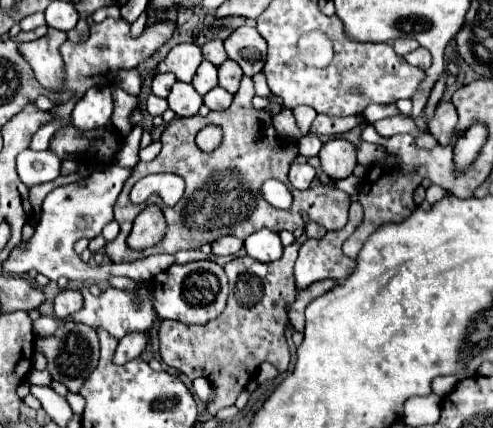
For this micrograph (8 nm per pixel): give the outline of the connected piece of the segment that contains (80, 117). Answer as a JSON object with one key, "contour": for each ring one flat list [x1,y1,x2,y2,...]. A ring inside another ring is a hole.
{"contour":[[92,87,76,103,72,111,72,123,80,131,92,131,94,127,104,127,112,117,112,91,110,87]]}

